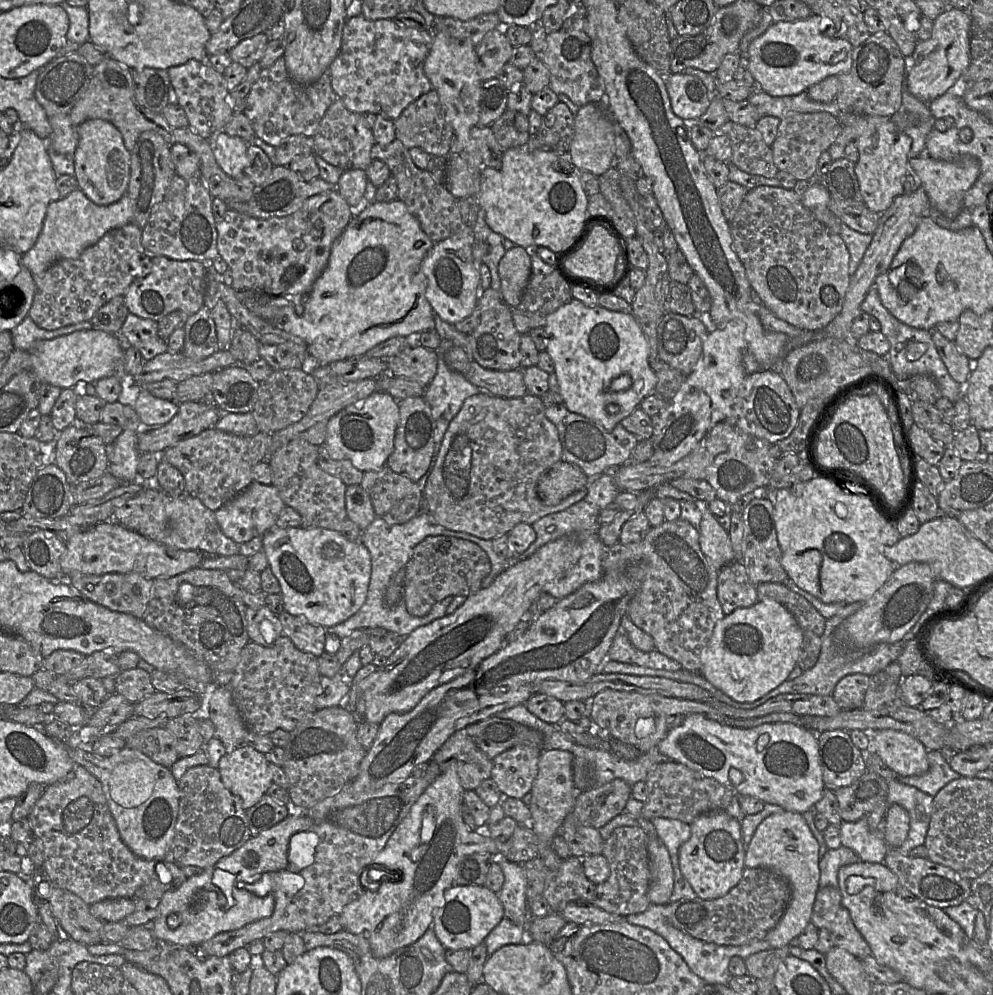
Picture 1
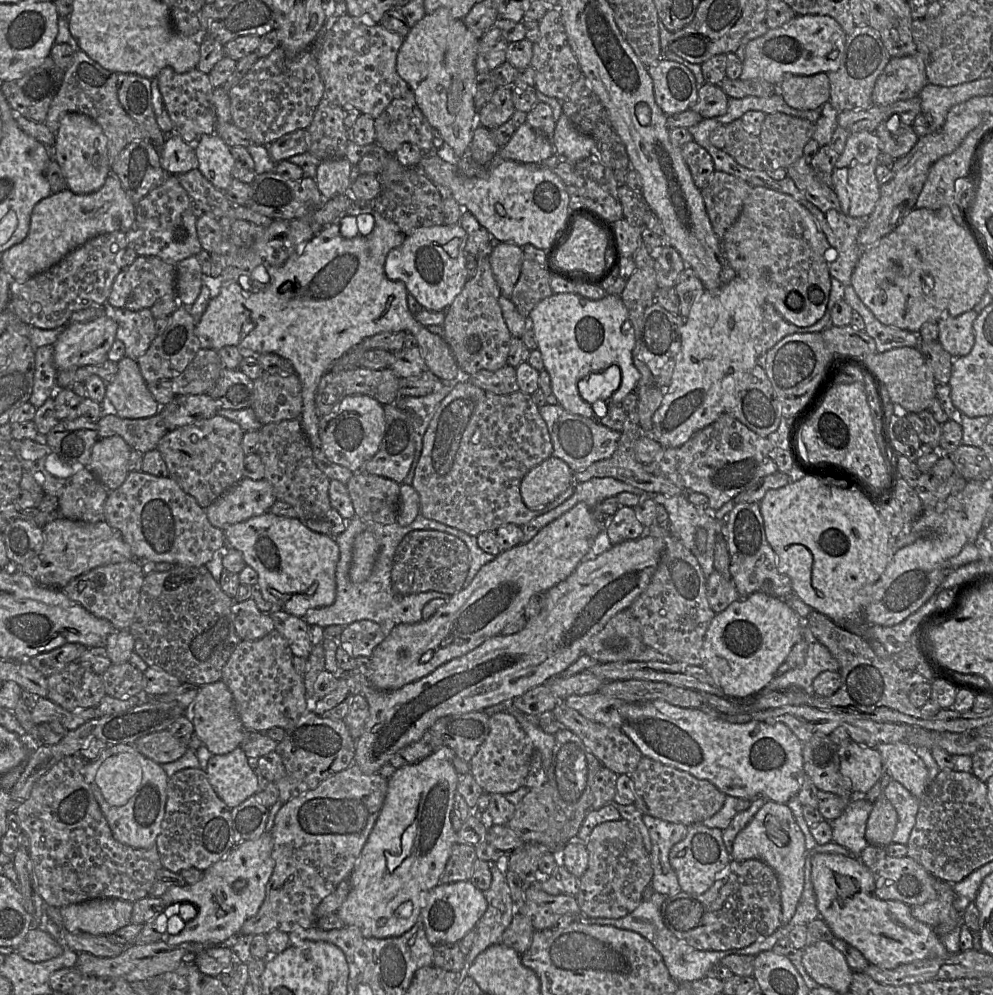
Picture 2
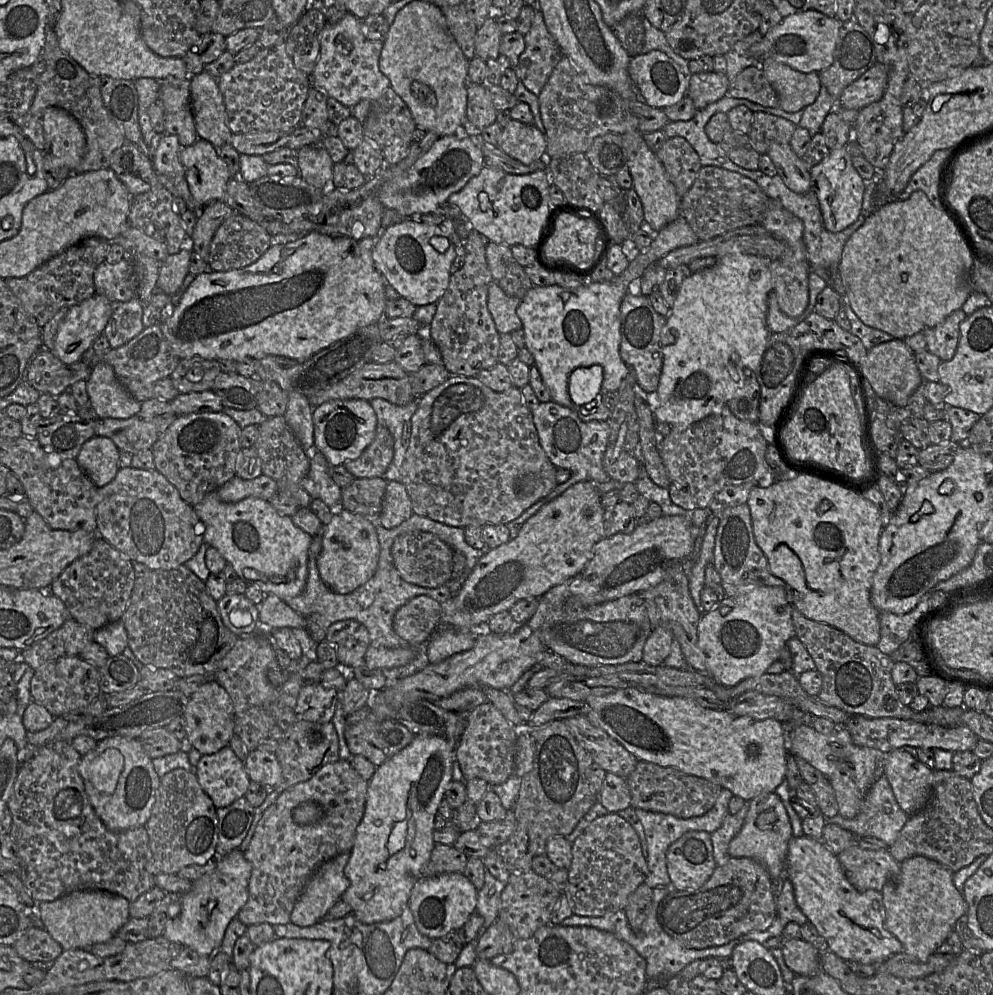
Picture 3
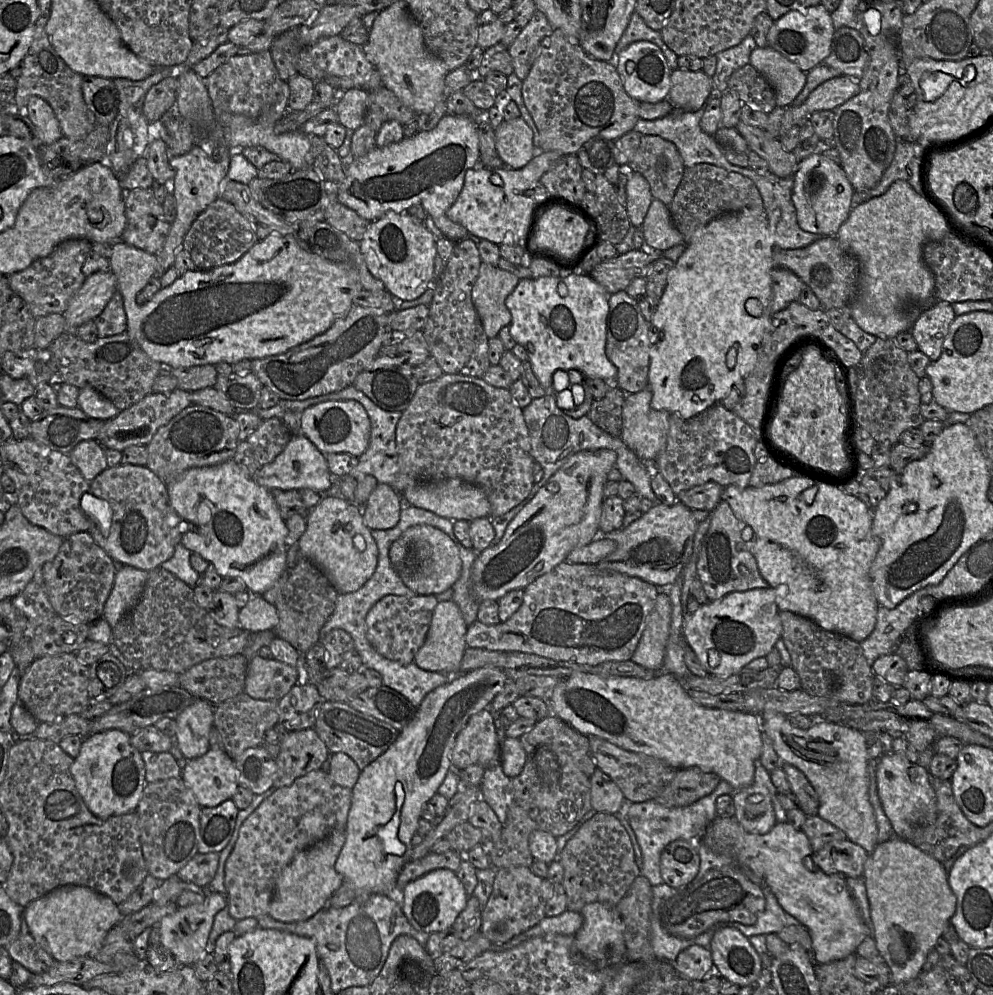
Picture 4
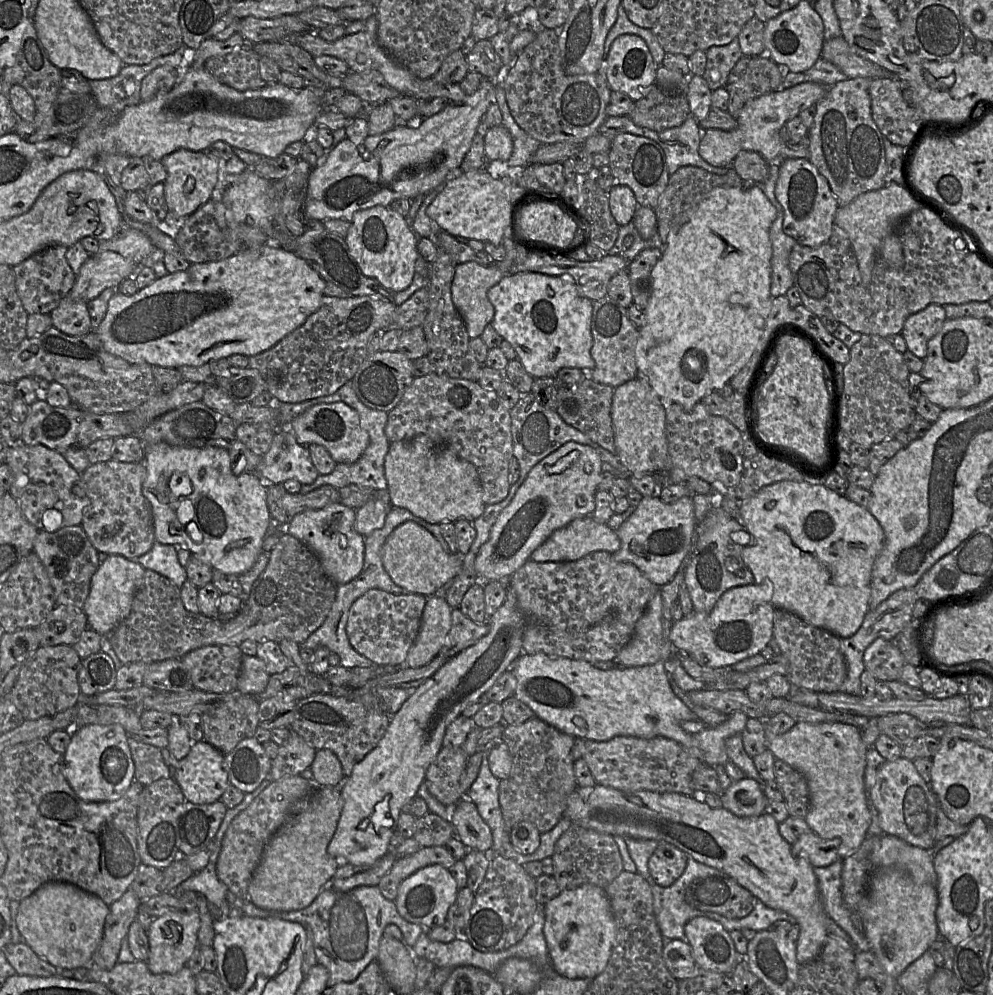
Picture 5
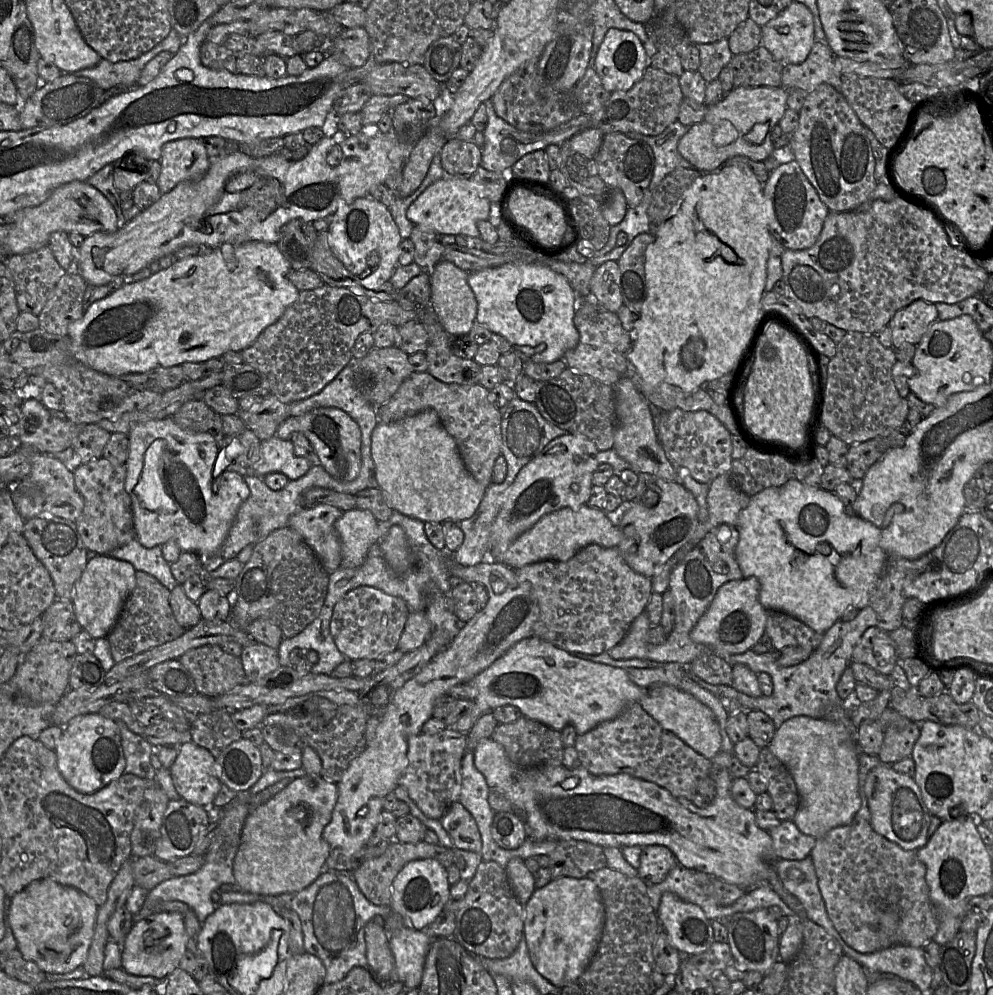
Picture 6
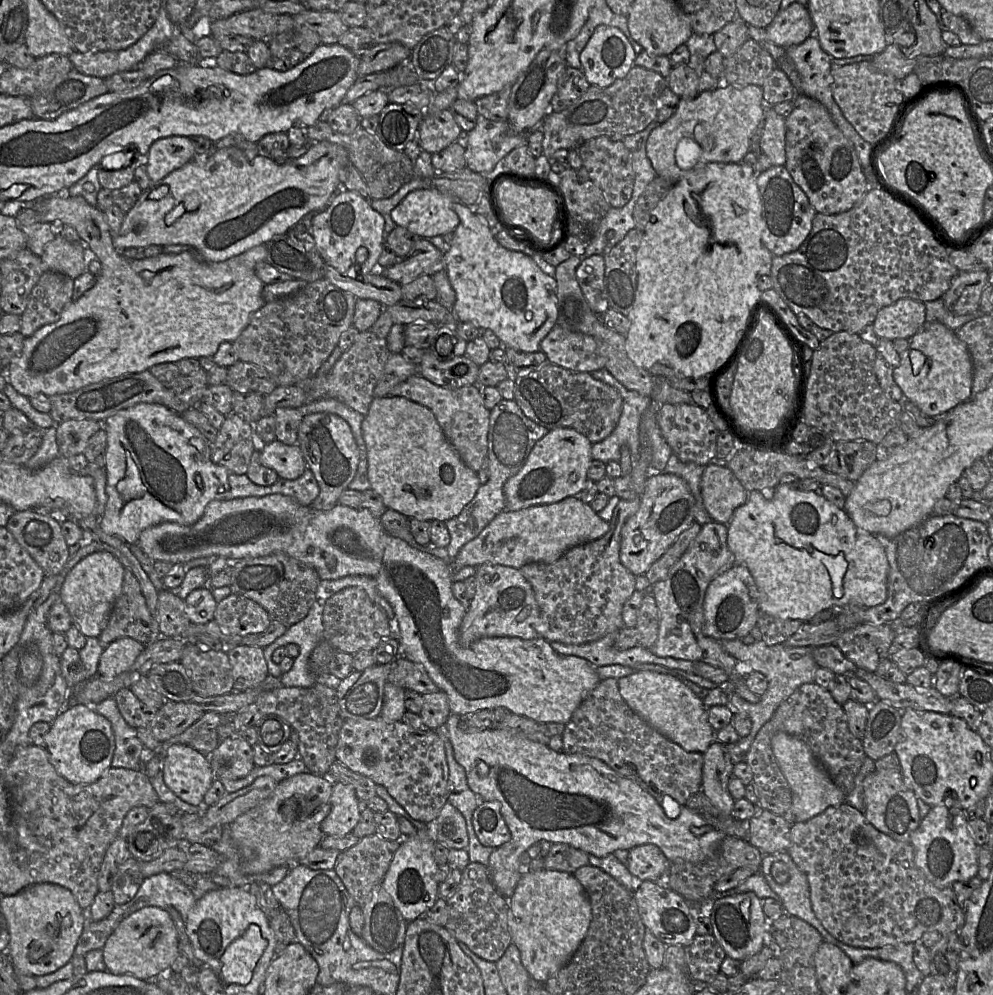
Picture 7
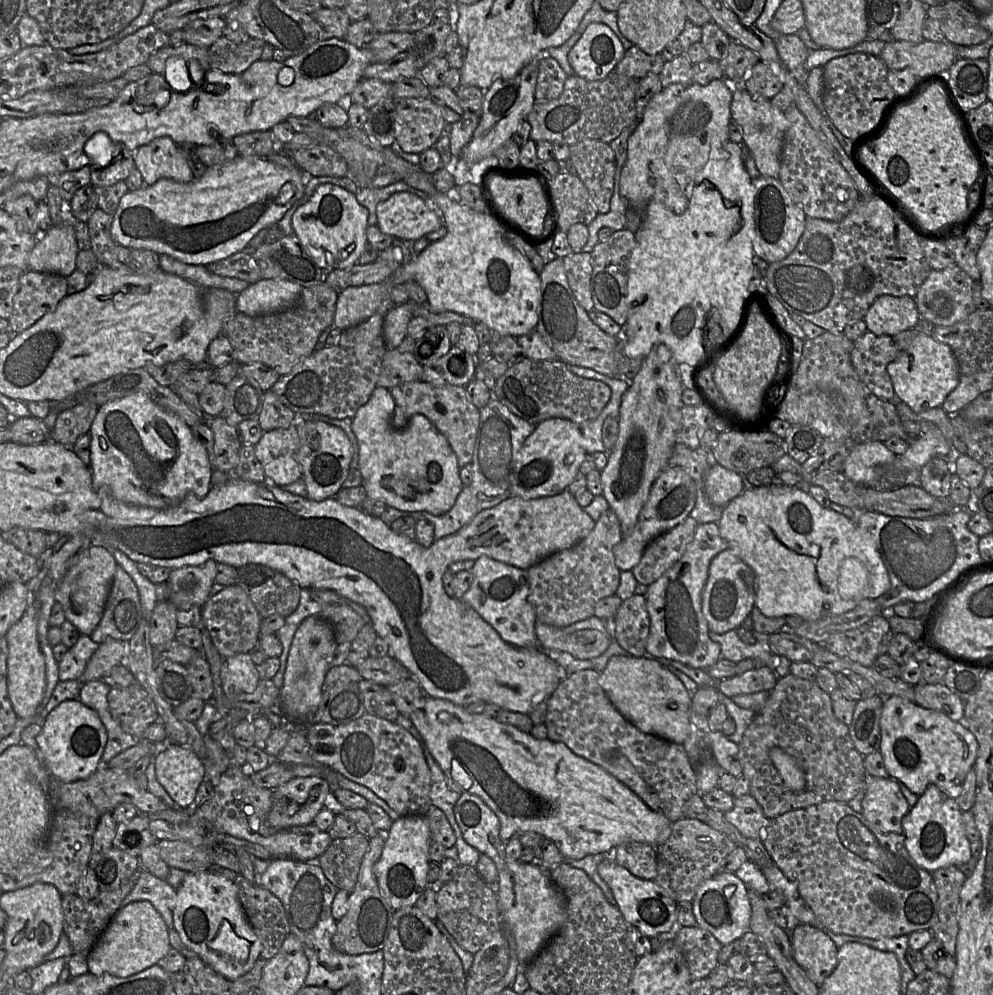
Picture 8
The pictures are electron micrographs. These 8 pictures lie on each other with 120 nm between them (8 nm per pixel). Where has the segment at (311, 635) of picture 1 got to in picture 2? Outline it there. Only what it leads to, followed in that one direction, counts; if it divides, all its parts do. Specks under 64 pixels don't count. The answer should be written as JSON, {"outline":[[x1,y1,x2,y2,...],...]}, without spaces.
{"outline":[[284,611,269,614,277,630,288,642,294,656,308,658,313,646,310,625,304,620]]}

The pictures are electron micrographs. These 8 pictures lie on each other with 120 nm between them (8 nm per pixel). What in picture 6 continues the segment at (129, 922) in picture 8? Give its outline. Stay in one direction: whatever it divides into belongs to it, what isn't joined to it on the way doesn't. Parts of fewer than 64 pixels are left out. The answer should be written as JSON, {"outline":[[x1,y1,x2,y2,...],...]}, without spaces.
{"outline":[[157,912,134,923,127,935,122,953,122,968,136,976,164,978,178,968,187,951,184,915,179,912]]}

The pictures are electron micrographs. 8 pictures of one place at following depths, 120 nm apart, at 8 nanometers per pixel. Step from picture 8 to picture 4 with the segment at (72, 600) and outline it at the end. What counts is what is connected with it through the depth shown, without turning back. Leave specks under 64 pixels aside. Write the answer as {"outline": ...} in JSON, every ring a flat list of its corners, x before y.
{"outline":[[124,565,118,569,102,618,114,628,138,602,149,577,147,570]]}

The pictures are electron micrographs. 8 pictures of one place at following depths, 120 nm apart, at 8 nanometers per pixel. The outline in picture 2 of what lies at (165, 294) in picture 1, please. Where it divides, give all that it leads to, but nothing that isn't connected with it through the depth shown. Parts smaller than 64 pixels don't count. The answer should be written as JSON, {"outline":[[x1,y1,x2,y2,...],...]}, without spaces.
{"outline":[[138,256,127,268,124,268,115,278,106,306,141,310,149,308,163,296,175,295,176,266,155,256]]}

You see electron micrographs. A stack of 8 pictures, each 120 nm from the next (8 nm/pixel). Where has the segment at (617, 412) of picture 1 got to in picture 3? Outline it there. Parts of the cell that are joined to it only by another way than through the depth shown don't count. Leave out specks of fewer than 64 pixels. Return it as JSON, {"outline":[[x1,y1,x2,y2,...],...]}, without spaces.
{"outline":[[679,216,673,222,654,233,646,251,641,251,627,269,608,282,588,280,577,288,565,288,557,284,533,286,520,301,516,313,522,322,525,344,534,357,535,366,558,404,571,408,577,406,573,397,571,373,581,370,584,380,590,380,584,388,595,383,598,392,618,391,629,373,619,349,621,342,621,302,633,280,639,280,645,269,655,264,670,251,690,246,699,240,686,222]]}

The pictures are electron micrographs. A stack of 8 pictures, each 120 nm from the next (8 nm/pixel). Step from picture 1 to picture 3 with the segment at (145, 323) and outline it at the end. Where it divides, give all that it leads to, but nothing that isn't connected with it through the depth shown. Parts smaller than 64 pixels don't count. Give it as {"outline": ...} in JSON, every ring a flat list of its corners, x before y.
{"outline":[[136,297,127,302,111,302,112,315,103,331,111,348,126,344,144,329,143,307]]}

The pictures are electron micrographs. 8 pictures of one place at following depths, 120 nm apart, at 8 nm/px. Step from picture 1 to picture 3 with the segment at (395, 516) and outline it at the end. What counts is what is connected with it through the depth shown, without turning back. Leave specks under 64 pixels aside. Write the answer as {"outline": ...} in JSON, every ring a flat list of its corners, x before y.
{"outline":[[381,477,355,478,351,484,342,488,342,507,353,514,363,516,376,528,380,524,380,514,387,485,388,481]]}

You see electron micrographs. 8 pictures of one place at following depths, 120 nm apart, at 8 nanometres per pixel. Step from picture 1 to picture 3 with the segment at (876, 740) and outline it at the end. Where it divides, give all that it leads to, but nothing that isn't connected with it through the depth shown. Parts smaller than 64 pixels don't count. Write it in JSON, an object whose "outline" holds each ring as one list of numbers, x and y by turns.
{"outline":[[897,748,883,754,883,775,888,779,896,800,909,816,922,810,933,792,933,769,920,762,909,752]]}

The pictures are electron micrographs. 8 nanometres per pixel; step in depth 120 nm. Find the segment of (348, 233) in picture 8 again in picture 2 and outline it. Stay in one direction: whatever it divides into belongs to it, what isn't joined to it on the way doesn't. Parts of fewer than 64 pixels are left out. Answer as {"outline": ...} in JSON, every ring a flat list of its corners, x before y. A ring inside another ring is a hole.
{"outline":[[459,224,420,227,407,233,403,243,392,249,385,260,384,271,392,280,404,283,412,295,425,309,445,312,470,278,466,268,467,233],[458,238,463,252,451,258,443,249,450,240]]}

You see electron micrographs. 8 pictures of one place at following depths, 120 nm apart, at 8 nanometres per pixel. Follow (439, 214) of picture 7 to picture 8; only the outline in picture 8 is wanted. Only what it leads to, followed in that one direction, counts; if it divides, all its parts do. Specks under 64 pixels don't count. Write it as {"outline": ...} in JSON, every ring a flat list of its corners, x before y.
{"outline":[[397,193,376,208,376,226,394,239,415,242,438,230,444,220,424,199,412,193]]}

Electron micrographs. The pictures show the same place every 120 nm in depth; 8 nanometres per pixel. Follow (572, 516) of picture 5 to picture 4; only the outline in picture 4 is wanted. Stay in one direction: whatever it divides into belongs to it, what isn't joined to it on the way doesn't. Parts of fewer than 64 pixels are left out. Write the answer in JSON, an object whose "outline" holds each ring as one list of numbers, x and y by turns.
{"outline":[[607,449,579,451,569,456,509,522,502,539,478,553,472,570,473,591,477,600,498,601,511,590,524,590,536,578,565,562,572,550,585,546,597,538,600,533,603,487,608,472,615,464,616,453]]}

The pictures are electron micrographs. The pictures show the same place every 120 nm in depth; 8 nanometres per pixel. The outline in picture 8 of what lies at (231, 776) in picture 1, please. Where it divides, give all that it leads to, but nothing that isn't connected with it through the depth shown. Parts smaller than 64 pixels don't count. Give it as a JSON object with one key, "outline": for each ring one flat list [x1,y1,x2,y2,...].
{"outline":[[172,743,157,752,154,766,159,783,181,807,193,808,197,789,205,778,203,760,189,747]]}

